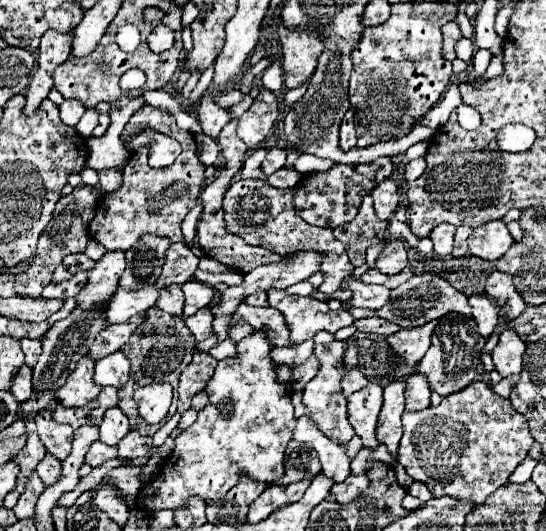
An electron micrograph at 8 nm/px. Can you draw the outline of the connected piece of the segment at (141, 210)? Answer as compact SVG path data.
M141 106L127 122L121 140L129 142L143 130L155 130L165 136L175 138L181 146L183 152L179 158L167 166L167 168L151 168L147 164L147 152L135 150L131 152L127 164L123 166L123 184L119 186L117 192L105 194L99 198L97 208L95 208L95 218L89 222L89 232L91 238L103 244L107 250L129 250L143 234L159 234L167 236L171 242L183 242L181 234L181 222L183 218L191 212L191 208L197 204L201 188L205 184L205 166L197 158L197 144L191 132L181 130L175 124L173 114L167 110L155 108L155 106Z

